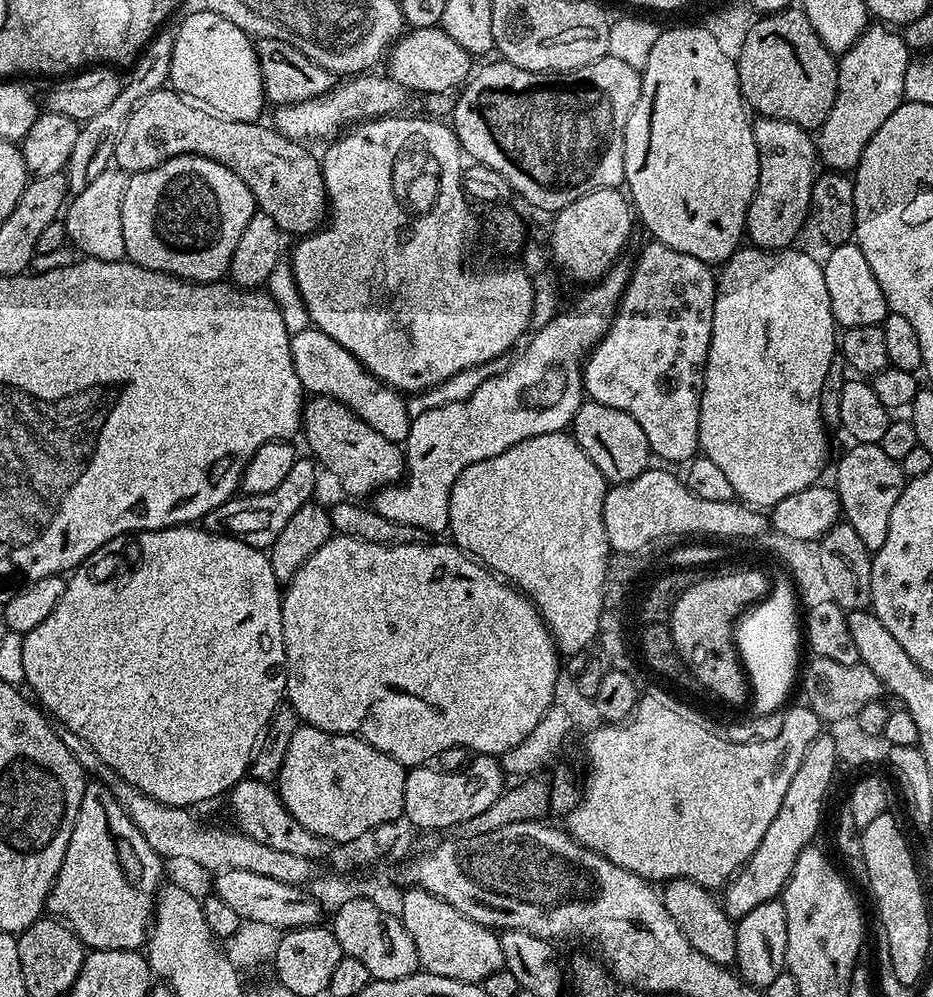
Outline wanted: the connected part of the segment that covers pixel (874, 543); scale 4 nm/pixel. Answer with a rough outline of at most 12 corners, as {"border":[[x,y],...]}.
{"border":[[879,444],[836,464],[843,519],[874,554],[906,477]]}

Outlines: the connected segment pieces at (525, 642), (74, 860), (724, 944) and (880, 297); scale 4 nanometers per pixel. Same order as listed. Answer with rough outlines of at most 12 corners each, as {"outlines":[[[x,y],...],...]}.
{"outlines":[[[333,535],[286,700],[405,766],[557,699],[539,610],[451,542]],[[108,785],[46,908],[85,949],[147,945],[165,861]],[[693,880],[663,885],[686,942],[710,962],[736,963],[736,924]],[[835,245],[822,267],[841,329],[883,325],[889,306],[866,254]]]}

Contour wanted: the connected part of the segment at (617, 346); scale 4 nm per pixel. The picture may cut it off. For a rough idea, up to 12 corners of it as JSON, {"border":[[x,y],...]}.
{"border":[[648,242],[583,366],[680,465],[700,447],[713,269]]}

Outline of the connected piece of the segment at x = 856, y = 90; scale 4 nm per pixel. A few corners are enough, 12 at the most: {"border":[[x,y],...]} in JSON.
{"border":[[880,22],[838,60],[814,136],[825,169],[859,164],[905,103],[910,49]]}

